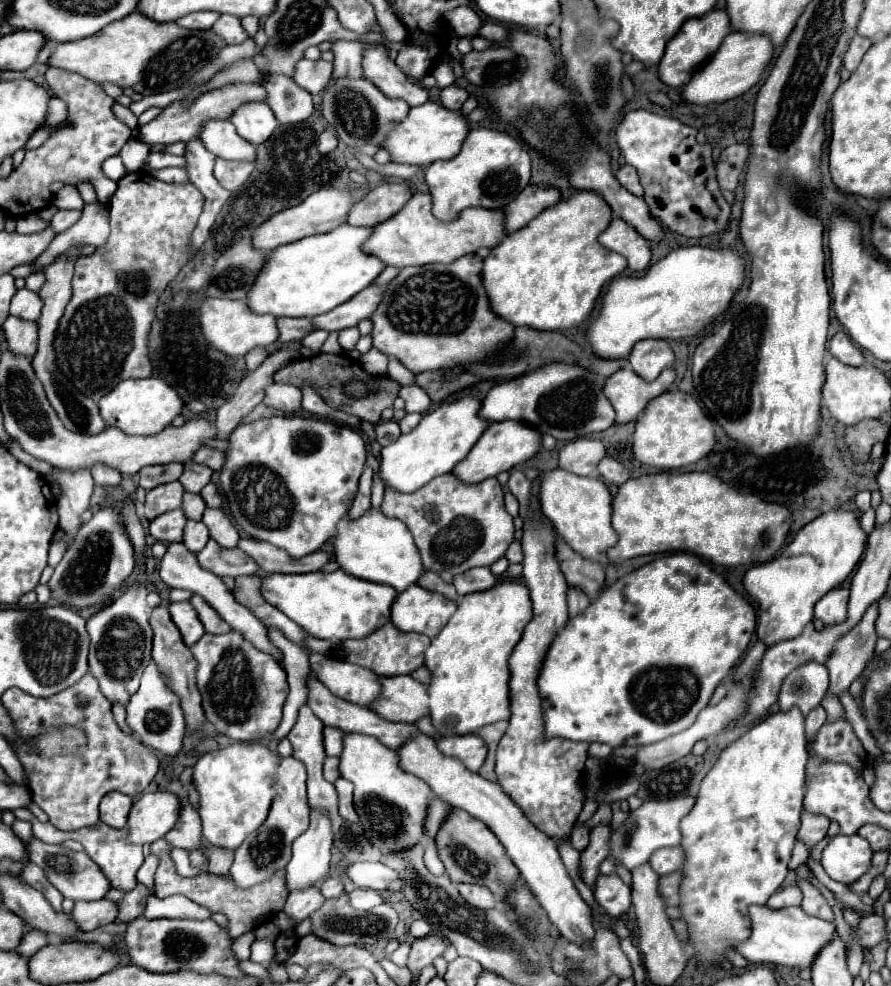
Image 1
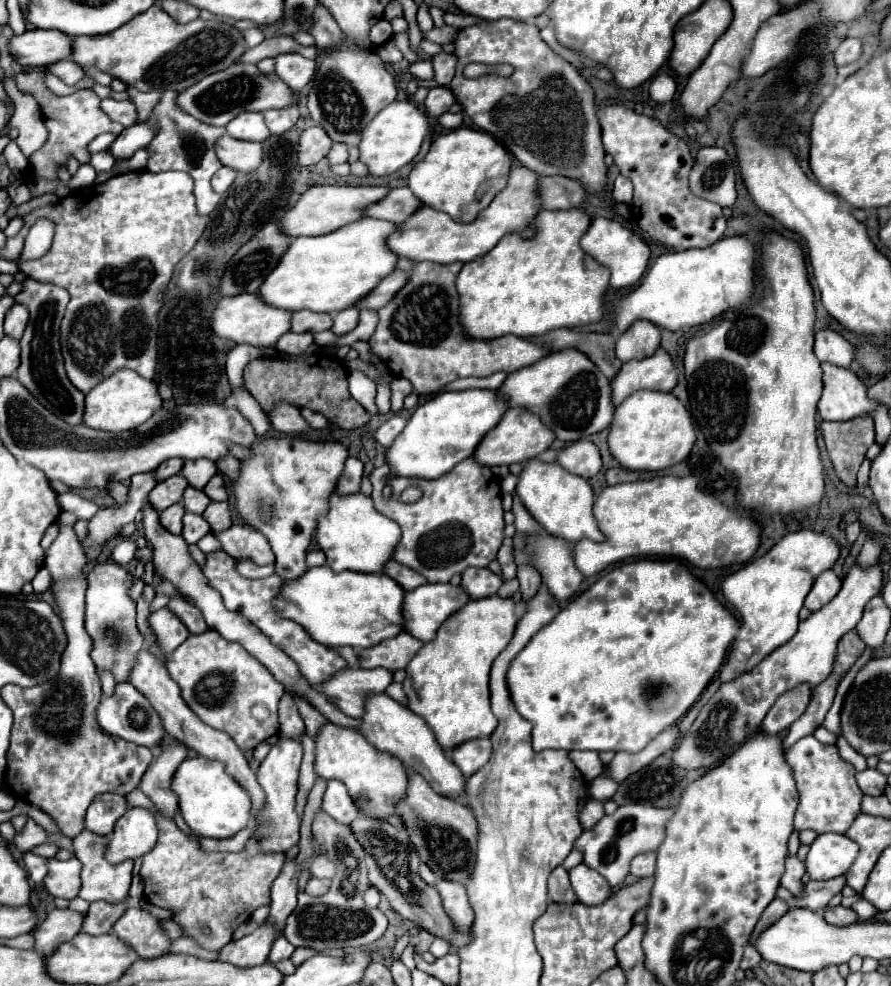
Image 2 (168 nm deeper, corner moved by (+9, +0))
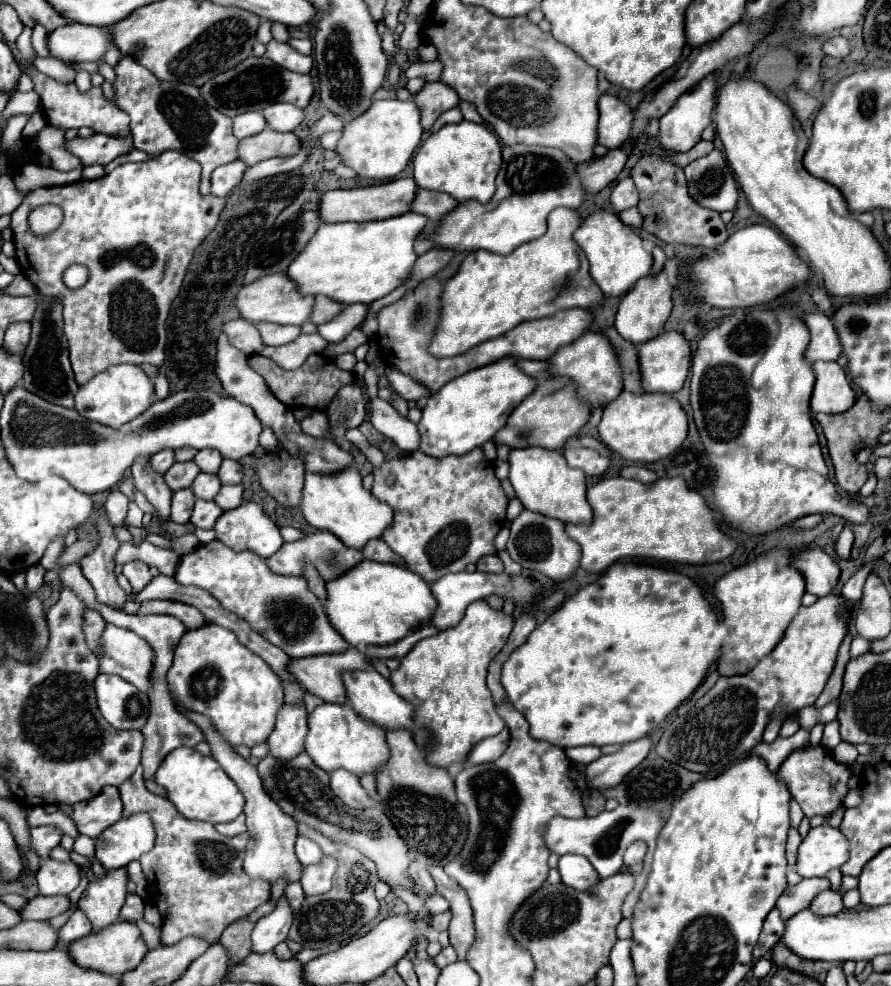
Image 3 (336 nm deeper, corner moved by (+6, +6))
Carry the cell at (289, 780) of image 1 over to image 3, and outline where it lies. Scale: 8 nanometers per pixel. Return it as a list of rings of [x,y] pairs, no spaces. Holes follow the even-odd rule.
[[[287,706],[277,714],[275,728],[267,740],[271,756],[277,760],[293,760],[303,752],[307,736],[307,712],[303,706]]]

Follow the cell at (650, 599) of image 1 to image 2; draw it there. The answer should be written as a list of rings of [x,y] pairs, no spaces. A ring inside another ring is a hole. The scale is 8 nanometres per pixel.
[[[636,560],[636,562],[628,562],[628,564],[622,564],[614,570],[610,570],[596,584],[592,584],[586,592],[582,592],[578,598],[574,598],[566,608],[562,608],[558,612],[558,616],[550,624],[546,624],[526,644],[526,648],[510,662],[510,668],[506,672],[506,684],[508,684],[510,696],[512,696],[512,702],[518,710],[518,714],[532,724],[532,748],[536,752],[542,752],[548,748],[562,748],[568,752],[570,750],[596,750],[596,752],[624,750],[630,754],[640,752],[664,728],[668,728],[678,718],[682,718],[688,712],[688,708],[698,700],[702,690],[708,686],[708,682],[714,678],[714,674],[722,666],[726,650],[738,634],[738,626],[740,624],[736,622],[736,618],[678,560]]]

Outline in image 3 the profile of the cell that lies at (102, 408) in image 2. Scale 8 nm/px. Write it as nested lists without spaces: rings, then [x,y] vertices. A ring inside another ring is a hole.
[[[117,364],[97,374],[95,378],[89,380],[89,384],[79,388],[75,396],[75,410],[87,420],[93,420],[93,422],[99,422],[111,428],[119,428],[121,424],[145,412],[153,404],[153,394],[155,394],[153,384],[147,378],[147,374],[141,370],[141,366]]]

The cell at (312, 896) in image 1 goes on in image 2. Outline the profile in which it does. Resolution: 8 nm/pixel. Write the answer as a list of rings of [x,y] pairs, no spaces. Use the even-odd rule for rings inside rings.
[[[264,924],[260,926],[256,932],[228,942],[220,954],[218,954],[218,962],[228,962],[234,966],[258,966],[262,962],[266,962],[272,942],[276,938],[276,932],[272,930],[272,926]]]

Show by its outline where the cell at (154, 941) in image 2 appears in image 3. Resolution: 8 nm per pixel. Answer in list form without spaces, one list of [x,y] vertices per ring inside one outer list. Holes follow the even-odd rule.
[[[129,894],[123,908],[121,908],[121,914],[119,914],[119,920],[125,920],[125,922],[137,922],[143,918],[143,910],[145,910],[145,902],[141,900],[141,896],[137,894]]]

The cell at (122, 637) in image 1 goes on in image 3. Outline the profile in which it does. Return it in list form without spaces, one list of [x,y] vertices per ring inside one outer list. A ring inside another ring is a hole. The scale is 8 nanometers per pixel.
[[[105,512],[97,518],[97,530],[101,534],[99,546],[85,556],[79,564],[83,570],[83,576],[89,580],[89,584],[95,590],[97,602],[121,610],[121,604],[127,602],[127,592],[117,584],[115,578],[115,552],[119,548],[119,540],[113,536],[113,526],[109,524],[109,518]]]

